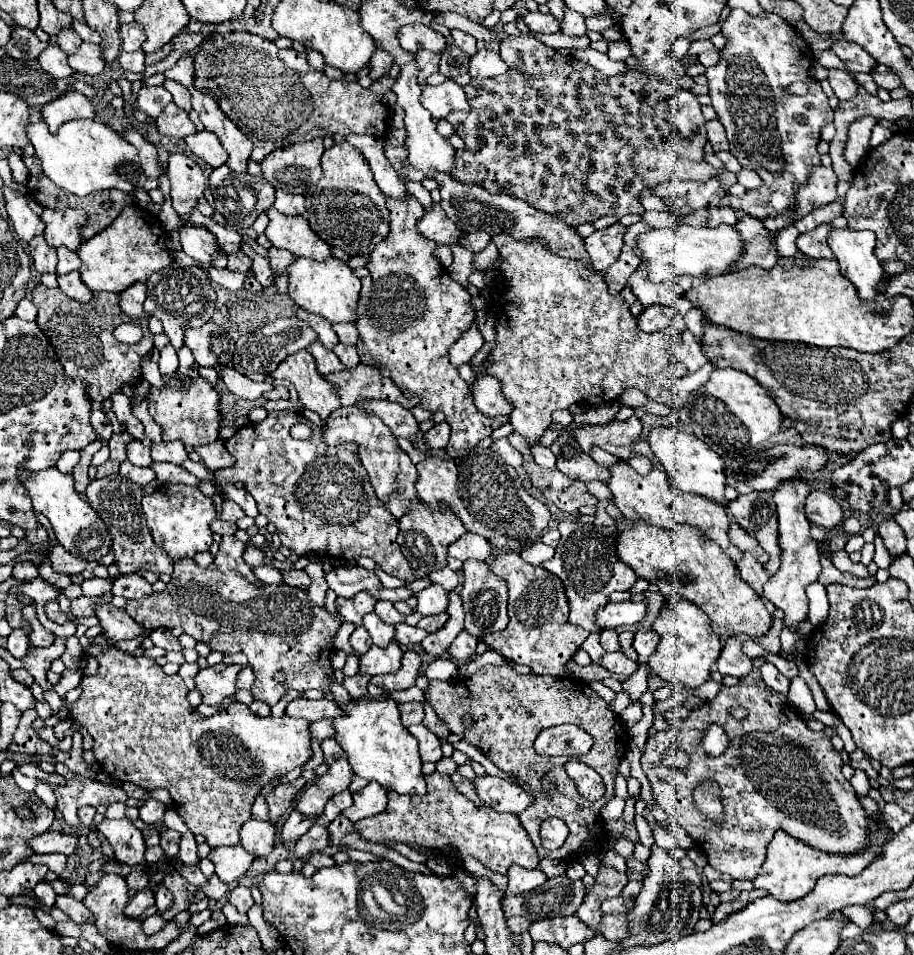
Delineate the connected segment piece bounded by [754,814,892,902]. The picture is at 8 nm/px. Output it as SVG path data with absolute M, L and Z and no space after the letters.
M882 814L874 820L870 820L870 822L872 822L872 826L870 826L870 836L868 836L868 846L860 852L854 852L854 854L822 852L822 850L816 850L816 848L800 842L798 838L790 836L788 832L778 830L774 834L772 842L768 844L766 860L764 860L758 876L754 878L754 886L766 888L778 900L790 902L790 900L798 900L798 898L806 896L816 886L816 880L822 878L824 874L846 874L846 876L860 874L868 864L872 864L876 858L882 856L882 848L892 836L892 832L890 832L890 828L888 828Z

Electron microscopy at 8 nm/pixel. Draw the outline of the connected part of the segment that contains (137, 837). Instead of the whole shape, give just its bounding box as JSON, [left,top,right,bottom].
[98,820,146,866]

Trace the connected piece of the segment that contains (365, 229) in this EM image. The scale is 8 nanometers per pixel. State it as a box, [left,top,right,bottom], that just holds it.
[306,142,388,256]

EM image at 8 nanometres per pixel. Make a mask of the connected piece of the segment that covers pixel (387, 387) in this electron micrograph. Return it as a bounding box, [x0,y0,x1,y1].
[324,362,418,408]

